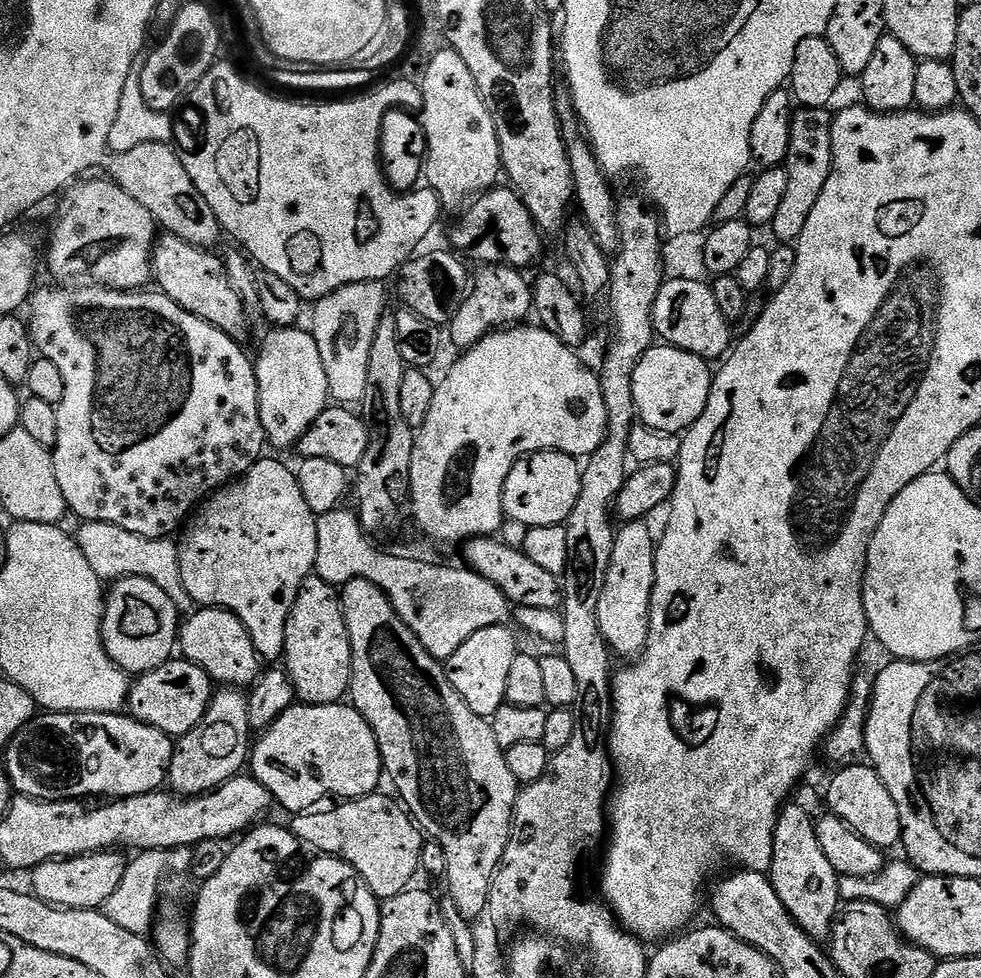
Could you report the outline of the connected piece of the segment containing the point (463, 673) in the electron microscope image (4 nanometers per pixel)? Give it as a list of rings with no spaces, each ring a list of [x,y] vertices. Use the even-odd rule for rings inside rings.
[[[490,626],[486,630],[478,630],[478,634],[468,636],[466,642],[462,642],[462,646],[458,646],[456,653],[446,662],[448,681],[452,683],[454,690],[458,690],[458,694],[462,694],[466,706],[470,706],[474,714],[491,718],[506,702],[506,677],[510,674],[510,665],[518,654],[516,636],[511,630],[508,626]]]

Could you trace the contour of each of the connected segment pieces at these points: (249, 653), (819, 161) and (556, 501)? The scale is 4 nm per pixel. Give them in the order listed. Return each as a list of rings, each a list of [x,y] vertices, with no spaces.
[[[201,607],[194,612],[183,619],[178,629],[177,643],[181,655],[207,670],[208,676],[219,685],[232,688],[251,687],[262,671],[262,661],[245,624],[224,608]]]
[[[797,107],[792,113],[790,150],[786,161],[786,198],[782,198],[778,214],[774,214],[774,222],[770,225],[770,232],[777,236],[780,244],[792,244],[800,239],[810,218],[810,210],[814,210],[818,197],[822,195],[822,186],[826,186],[826,178],[830,178],[833,119],[833,113],[828,108]]]
[[[533,452],[532,455],[523,457],[512,467],[504,483],[504,511],[507,519],[522,522],[528,529],[564,524],[570,510],[574,510],[574,502],[578,502],[581,471],[577,457],[567,456],[565,452]]]

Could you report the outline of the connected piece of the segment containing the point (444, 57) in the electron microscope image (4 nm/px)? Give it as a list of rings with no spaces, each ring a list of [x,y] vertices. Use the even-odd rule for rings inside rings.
[[[451,50],[434,54],[434,62],[426,66],[419,84],[420,92],[424,95],[424,109],[418,112],[418,119],[425,130],[425,140],[428,143],[423,179],[426,182],[428,180],[427,187],[435,192],[437,201],[445,209],[456,207],[459,209],[461,205],[479,196],[481,192],[497,187],[499,180],[496,179],[502,176],[500,143],[498,134],[494,130],[494,118],[474,82],[474,74],[470,74],[470,66],[462,62],[462,54]]]

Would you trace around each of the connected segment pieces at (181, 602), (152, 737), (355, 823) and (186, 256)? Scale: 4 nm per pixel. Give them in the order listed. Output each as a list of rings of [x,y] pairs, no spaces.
[[[89,520],[79,526],[81,528],[74,532],[76,545],[82,550],[86,562],[90,562],[90,570],[94,570],[101,581],[115,582],[127,576],[146,578],[154,582],[154,586],[162,586],[162,590],[170,594],[170,602],[174,602],[177,613],[189,611],[190,601],[182,582],[182,566],[175,539],[142,538],[142,534],[130,534],[130,530],[122,530],[122,526],[117,524],[97,520]]]
[[[48,712],[37,714],[16,731],[12,741],[8,744],[8,751],[3,753],[2,760],[8,769],[9,781],[14,785],[15,791],[21,796],[31,796],[34,800],[80,800],[84,796],[104,796],[100,798],[123,798],[125,796],[141,796],[163,789],[165,787],[172,750],[173,737],[167,736],[162,730],[158,730],[149,724],[138,722],[132,716],[120,712]]]
[[[380,795],[362,796],[359,800],[337,803],[337,808],[325,807],[293,815],[290,827],[301,845],[308,847],[309,844],[317,853],[336,856],[352,864],[377,900],[383,902],[408,891],[415,881],[412,879],[416,872],[421,871],[420,855],[425,837],[416,821],[391,795]]]
[[[161,235],[152,245],[152,280],[155,287],[175,304],[182,306],[182,310],[202,318],[240,342],[248,332],[244,298],[230,282],[224,260],[214,253],[215,251],[199,248],[177,236]]]

